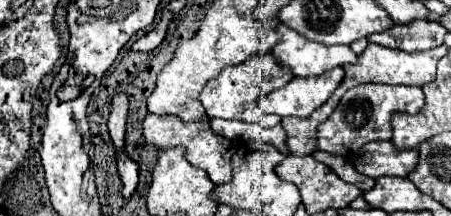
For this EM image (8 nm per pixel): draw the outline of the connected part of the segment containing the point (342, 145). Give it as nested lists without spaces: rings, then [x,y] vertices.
[[[365,83],[349,89],[339,101],[337,109],[331,113],[327,121],[317,127],[317,149],[347,157],[357,153],[369,141],[387,141],[391,139],[391,113],[407,111],[417,113],[425,103],[425,95],[421,87],[407,85],[381,85],[381,83]]]

